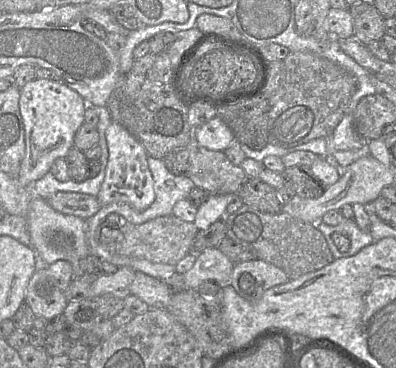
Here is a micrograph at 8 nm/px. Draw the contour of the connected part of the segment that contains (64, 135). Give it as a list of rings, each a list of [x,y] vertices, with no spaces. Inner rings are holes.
[[[34,79],[20,89],[19,109],[23,121],[25,155],[16,176],[22,188],[29,188],[50,171],[53,162],[65,158],[74,146],[74,136],[84,123],[86,101],[64,83]]]

